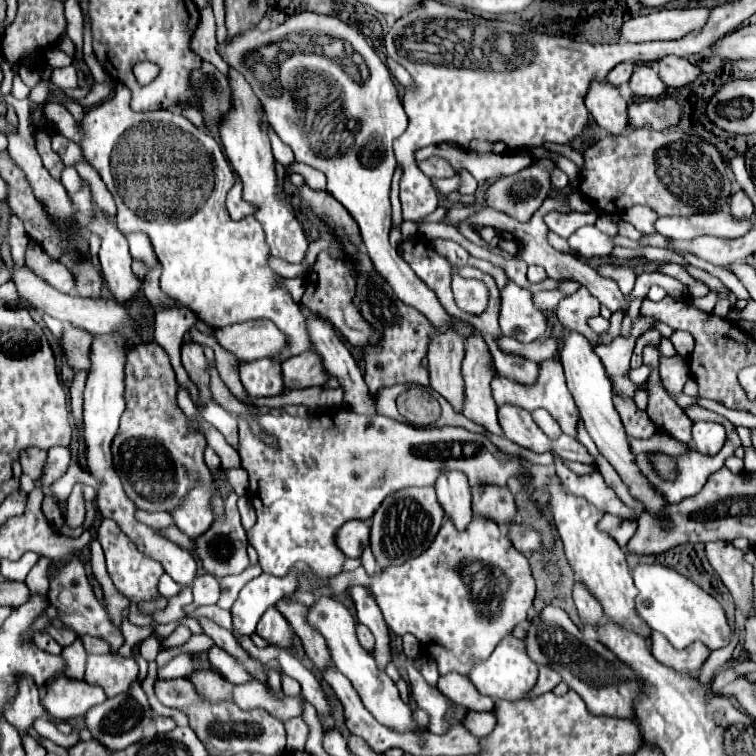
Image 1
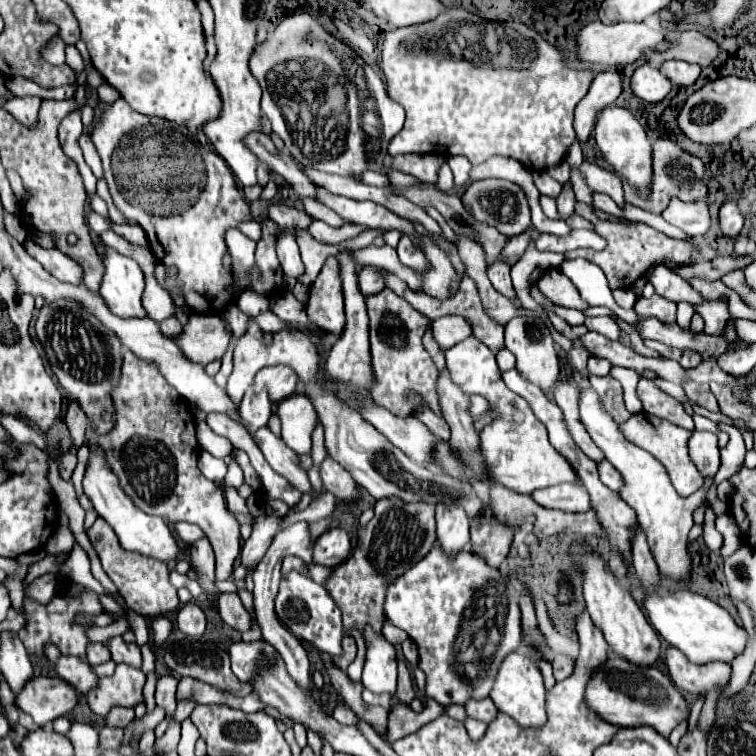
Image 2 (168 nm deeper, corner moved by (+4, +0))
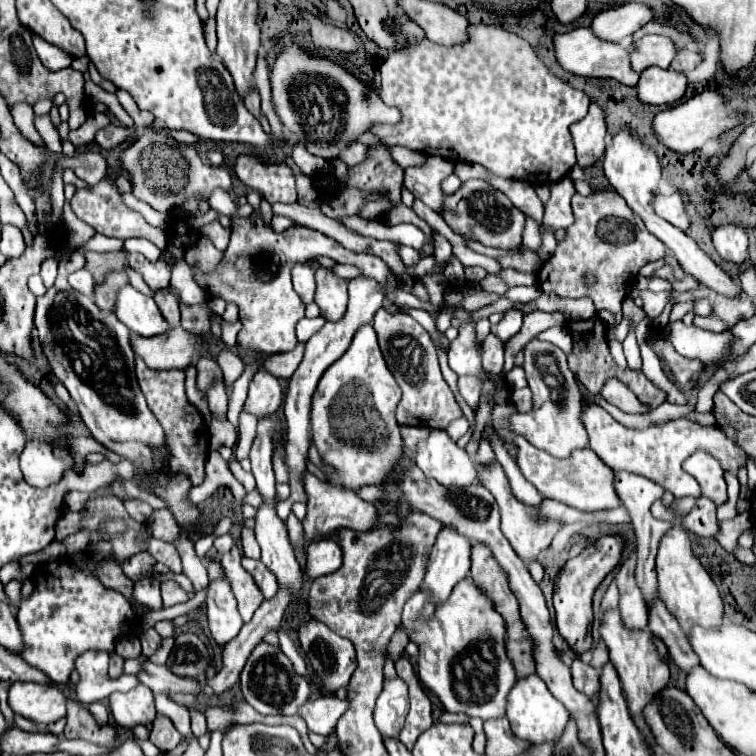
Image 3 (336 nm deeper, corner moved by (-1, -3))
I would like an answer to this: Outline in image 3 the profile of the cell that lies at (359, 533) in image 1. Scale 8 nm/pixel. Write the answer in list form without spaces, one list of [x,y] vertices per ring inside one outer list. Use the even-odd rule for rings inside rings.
[[[320,539],[318,543],[314,543],[314,547],[310,547],[310,551],[306,551],[306,555],[308,555],[306,575],[312,579],[318,575],[338,571],[344,557],[342,547],[332,539]]]

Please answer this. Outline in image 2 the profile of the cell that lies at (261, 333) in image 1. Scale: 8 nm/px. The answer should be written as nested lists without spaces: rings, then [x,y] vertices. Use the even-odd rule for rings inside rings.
[[[197,314],[189,316],[189,322],[183,326],[181,336],[171,338],[175,344],[181,344],[181,352],[189,356],[195,364],[209,364],[215,358],[223,358],[229,346],[229,334],[223,326],[221,316],[217,314]]]

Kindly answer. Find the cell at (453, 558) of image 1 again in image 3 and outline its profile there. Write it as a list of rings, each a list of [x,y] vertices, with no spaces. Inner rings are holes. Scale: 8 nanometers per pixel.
[[[472,577],[462,579],[450,597],[438,603],[430,619],[422,619],[420,613],[428,601],[430,595],[418,589],[402,611],[402,627],[420,649],[418,675],[422,685],[432,691],[450,713],[466,713],[468,717],[480,717],[484,721],[504,715],[506,695],[516,683],[516,669],[506,651],[508,625],[496,611],[494,601]]]

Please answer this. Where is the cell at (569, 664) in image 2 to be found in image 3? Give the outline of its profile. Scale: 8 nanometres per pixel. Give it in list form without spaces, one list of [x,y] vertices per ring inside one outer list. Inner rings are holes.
[[[576,657],[576,659],[572,661],[572,679],[574,679],[574,687],[576,687],[580,693],[584,693],[584,695],[590,697],[590,691],[594,691],[594,687],[598,687],[600,673],[598,673],[594,667],[582,663],[582,661]]]

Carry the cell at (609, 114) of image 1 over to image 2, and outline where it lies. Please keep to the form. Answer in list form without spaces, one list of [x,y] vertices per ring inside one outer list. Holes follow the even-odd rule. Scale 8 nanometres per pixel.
[[[607,106],[605,112],[599,114],[597,126],[595,126],[595,140],[599,146],[601,156],[613,166],[613,170],[631,186],[637,190],[639,196],[649,196],[649,182],[651,182],[651,142],[647,140],[645,128],[639,124],[639,120],[627,110],[619,106]]]

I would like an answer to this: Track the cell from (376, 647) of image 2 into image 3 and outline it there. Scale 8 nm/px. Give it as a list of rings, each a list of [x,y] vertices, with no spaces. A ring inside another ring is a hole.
[[[384,677],[382,693],[374,707],[376,727],[384,737],[398,737],[408,715],[408,687],[400,677]]]

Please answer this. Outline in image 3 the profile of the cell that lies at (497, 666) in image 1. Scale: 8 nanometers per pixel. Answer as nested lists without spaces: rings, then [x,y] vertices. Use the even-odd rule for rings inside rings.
[[[532,673],[528,677],[520,677],[510,689],[508,701],[506,701],[506,717],[510,721],[512,731],[520,739],[528,743],[544,743],[544,741],[556,739],[562,733],[562,727],[568,721],[568,711],[558,699],[552,697],[546,683],[536,673]]]

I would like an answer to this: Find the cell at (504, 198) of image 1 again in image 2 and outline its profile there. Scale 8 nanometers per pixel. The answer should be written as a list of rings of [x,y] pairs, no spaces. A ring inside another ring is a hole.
[[[477,180],[477,182],[471,182],[465,188],[461,202],[465,204],[465,208],[469,208],[473,212],[475,220],[481,220],[481,222],[497,228],[503,236],[509,236],[509,238],[523,234],[531,224],[529,204],[527,204],[523,190],[519,186],[507,182],[507,180]]]

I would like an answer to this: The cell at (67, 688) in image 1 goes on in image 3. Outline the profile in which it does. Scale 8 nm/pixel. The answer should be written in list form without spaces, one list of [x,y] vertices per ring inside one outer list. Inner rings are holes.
[[[14,683],[8,691],[8,705],[14,713],[40,725],[66,717],[66,695],[58,685]]]

